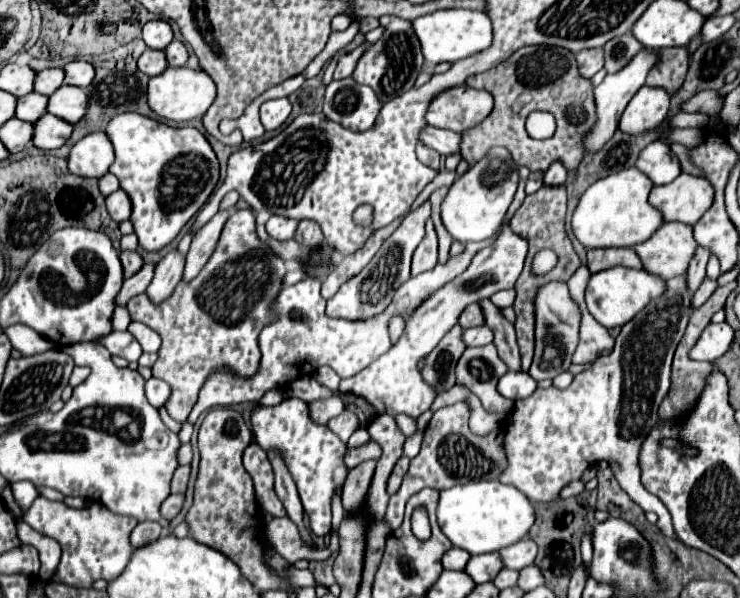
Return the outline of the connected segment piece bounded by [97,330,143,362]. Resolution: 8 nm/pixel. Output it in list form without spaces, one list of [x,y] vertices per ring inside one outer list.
[[[111,332],[107,336],[101,336],[97,340],[101,346],[105,346],[113,356],[121,356],[127,362],[137,362],[139,356],[143,354],[139,342],[135,342],[135,338],[131,338],[131,334],[125,332]]]

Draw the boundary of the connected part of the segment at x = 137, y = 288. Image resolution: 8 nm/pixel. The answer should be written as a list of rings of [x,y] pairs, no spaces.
[[[143,264],[143,268],[141,268],[135,276],[127,278],[127,280],[123,282],[119,294],[115,296],[115,304],[117,304],[117,306],[127,306],[127,302],[129,302],[133,296],[143,294],[145,288],[147,288],[147,284],[149,284],[151,278],[153,278],[153,270],[155,270],[153,264]]]

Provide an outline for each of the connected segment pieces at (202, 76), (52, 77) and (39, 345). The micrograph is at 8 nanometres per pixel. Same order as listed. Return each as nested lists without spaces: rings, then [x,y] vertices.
[[[189,66],[167,68],[163,74],[153,76],[149,80],[149,90],[147,90],[151,110],[157,116],[163,116],[175,122],[187,122],[191,118],[201,118],[213,104],[215,96],[217,96],[215,82],[203,70],[193,70]]]
[[[47,68],[37,72],[35,78],[35,92],[39,94],[53,94],[57,88],[61,88],[65,84],[65,70],[63,68]]]
[[[15,324],[15,326],[5,328],[5,334],[11,340],[13,348],[19,350],[21,354],[41,354],[41,352],[55,348],[55,344],[51,340],[47,340],[45,336],[37,334],[33,328],[23,326],[23,324]]]

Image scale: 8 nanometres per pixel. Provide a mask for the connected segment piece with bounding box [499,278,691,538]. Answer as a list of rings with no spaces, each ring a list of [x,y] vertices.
[[[671,278],[667,280],[667,294],[651,302],[643,312],[639,312],[631,322],[627,322],[615,340],[613,352],[609,356],[599,358],[599,362],[595,362],[589,370],[577,374],[569,388],[537,388],[529,398],[517,400],[513,412],[505,420],[505,436],[501,448],[507,456],[507,468],[499,474],[499,482],[523,490],[523,494],[527,494],[531,502],[553,502],[559,498],[561,490],[569,482],[579,480],[587,468],[591,468],[603,458],[611,464],[619,486],[629,494],[629,498],[635,500],[645,512],[653,510],[659,516],[657,526],[663,530],[663,534],[675,538],[667,508],[663,506],[663,502],[659,502],[657,496],[647,492],[641,482],[639,454],[645,438],[649,436],[653,426],[657,426],[657,408],[671,388],[671,360],[687,328],[689,316],[691,296],[687,294],[687,286],[683,286],[683,278]]]

